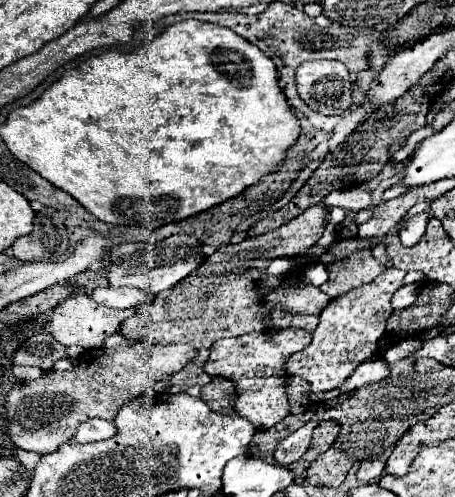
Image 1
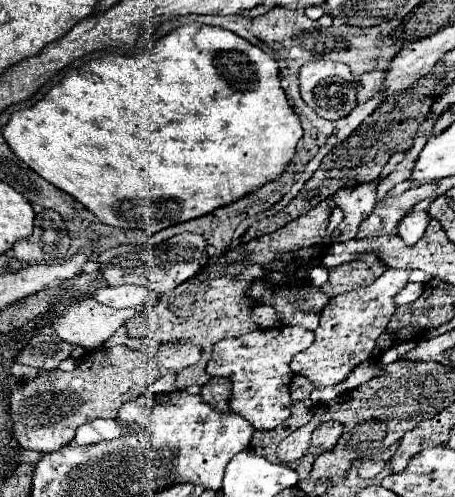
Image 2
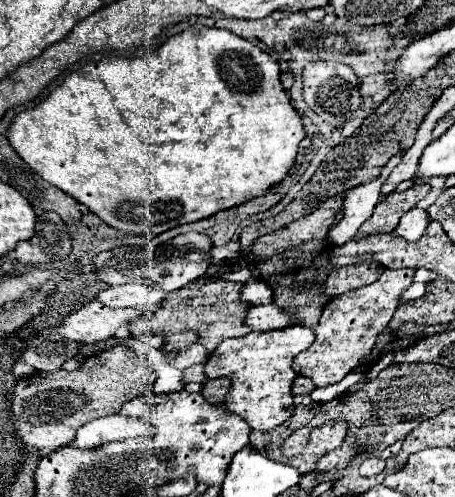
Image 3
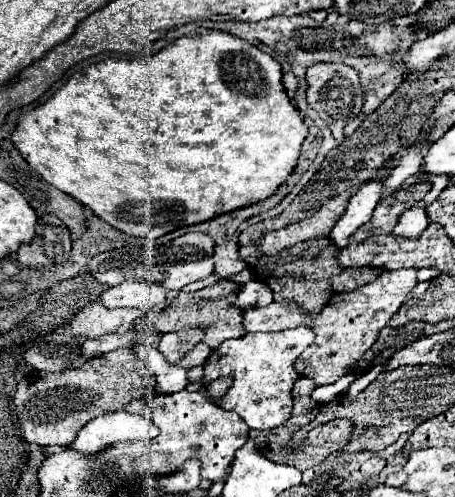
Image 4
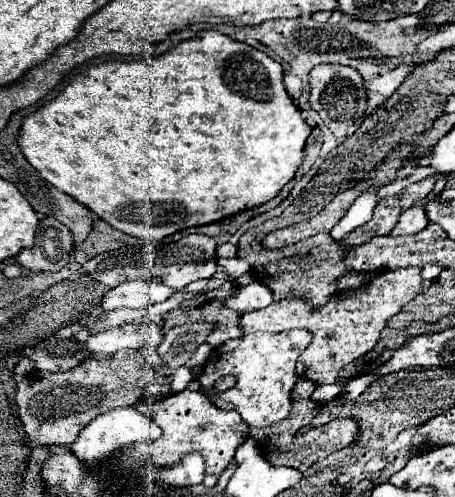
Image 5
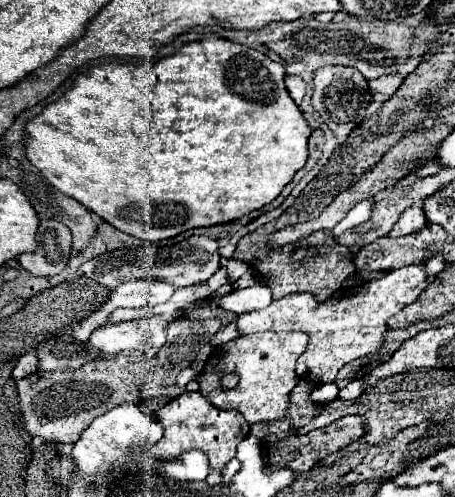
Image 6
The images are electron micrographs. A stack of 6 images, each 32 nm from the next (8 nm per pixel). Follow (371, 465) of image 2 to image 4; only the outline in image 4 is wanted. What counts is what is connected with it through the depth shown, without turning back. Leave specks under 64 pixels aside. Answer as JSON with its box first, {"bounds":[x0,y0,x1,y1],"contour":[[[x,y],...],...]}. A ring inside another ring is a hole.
{"bounds":[360,455,386,476],"contour":[[[378,455],[373,456],[364,464],[362,464],[362,468],[360,468],[360,472],[364,474],[364,476],[374,476],[374,474],[380,474],[380,472],[384,469],[386,465],[386,460],[379,457]]]}

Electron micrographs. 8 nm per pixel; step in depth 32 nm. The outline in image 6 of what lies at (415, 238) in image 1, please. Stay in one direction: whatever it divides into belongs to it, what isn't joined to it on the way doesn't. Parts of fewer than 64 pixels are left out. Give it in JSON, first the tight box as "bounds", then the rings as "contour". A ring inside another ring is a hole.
{"bounds":[388,206,428,238],"contour":[[[412,206],[412,208],[408,208],[408,210],[402,212],[400,220],[394,224],[394,228],[390,230],[388,236],[392,236],[392,238],[394,236],[406,236],[406,234],[422,230],[426,224],[428,224],[428,220],[424,216],[424,210],[418,208],[418,206]]]}

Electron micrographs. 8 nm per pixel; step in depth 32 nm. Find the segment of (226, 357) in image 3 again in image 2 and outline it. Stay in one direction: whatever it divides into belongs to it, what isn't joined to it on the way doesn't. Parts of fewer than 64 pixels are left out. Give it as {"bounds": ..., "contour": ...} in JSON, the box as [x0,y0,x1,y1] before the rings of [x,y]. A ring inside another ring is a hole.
{"bounds":[206,326,314,430],"contour":[[[300,326],[254,330],[238,338],[226,338],[214,344],[212,358],[206,364],[210,376],[226,376],[232,380],[230,410],[246,418],[256,430],[272,430],[290,416],[288,384],[292,372],[288,368],[294,354],[312,344],[314,334]]]}

